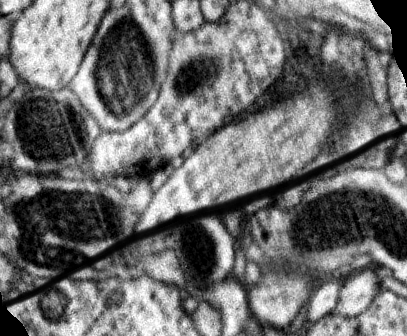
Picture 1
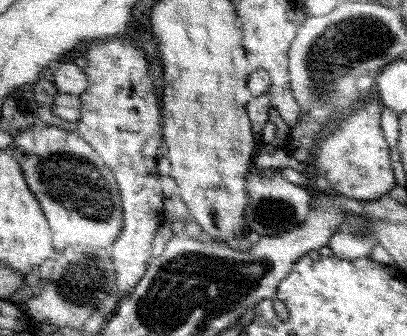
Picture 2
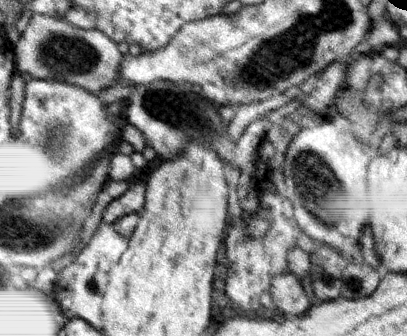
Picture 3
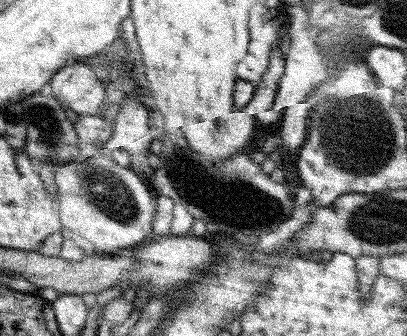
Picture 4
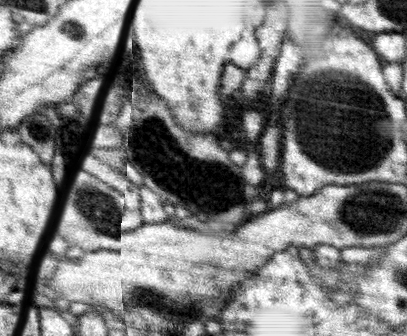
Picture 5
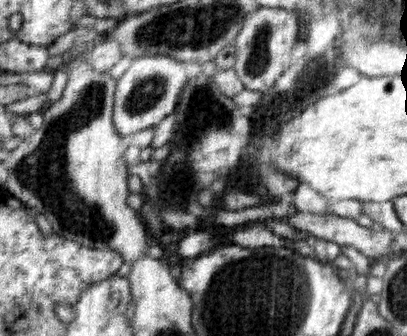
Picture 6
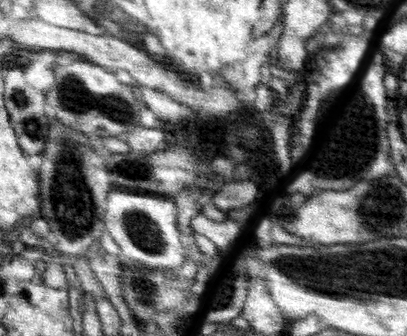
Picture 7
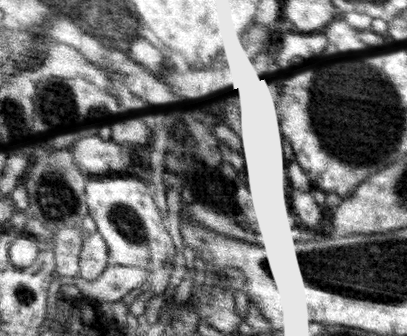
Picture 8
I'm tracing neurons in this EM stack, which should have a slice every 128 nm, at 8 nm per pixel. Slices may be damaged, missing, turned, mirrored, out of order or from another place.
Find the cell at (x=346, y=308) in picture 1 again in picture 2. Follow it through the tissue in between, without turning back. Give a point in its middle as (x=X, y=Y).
(x=399, y=87)

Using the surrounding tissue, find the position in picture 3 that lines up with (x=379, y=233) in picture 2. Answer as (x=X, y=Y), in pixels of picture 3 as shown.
(x=63, y=44)

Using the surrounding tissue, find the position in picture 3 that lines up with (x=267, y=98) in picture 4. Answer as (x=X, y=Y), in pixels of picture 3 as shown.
(x=111, y=210)

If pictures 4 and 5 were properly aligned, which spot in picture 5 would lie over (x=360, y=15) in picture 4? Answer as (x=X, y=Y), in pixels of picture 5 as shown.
(x=360, y=1)

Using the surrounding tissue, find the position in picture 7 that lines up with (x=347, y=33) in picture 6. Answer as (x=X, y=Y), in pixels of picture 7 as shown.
(x=94, y=13)

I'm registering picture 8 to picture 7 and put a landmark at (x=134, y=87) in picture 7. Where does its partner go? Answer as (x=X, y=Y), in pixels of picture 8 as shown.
(x=118, y=98)

